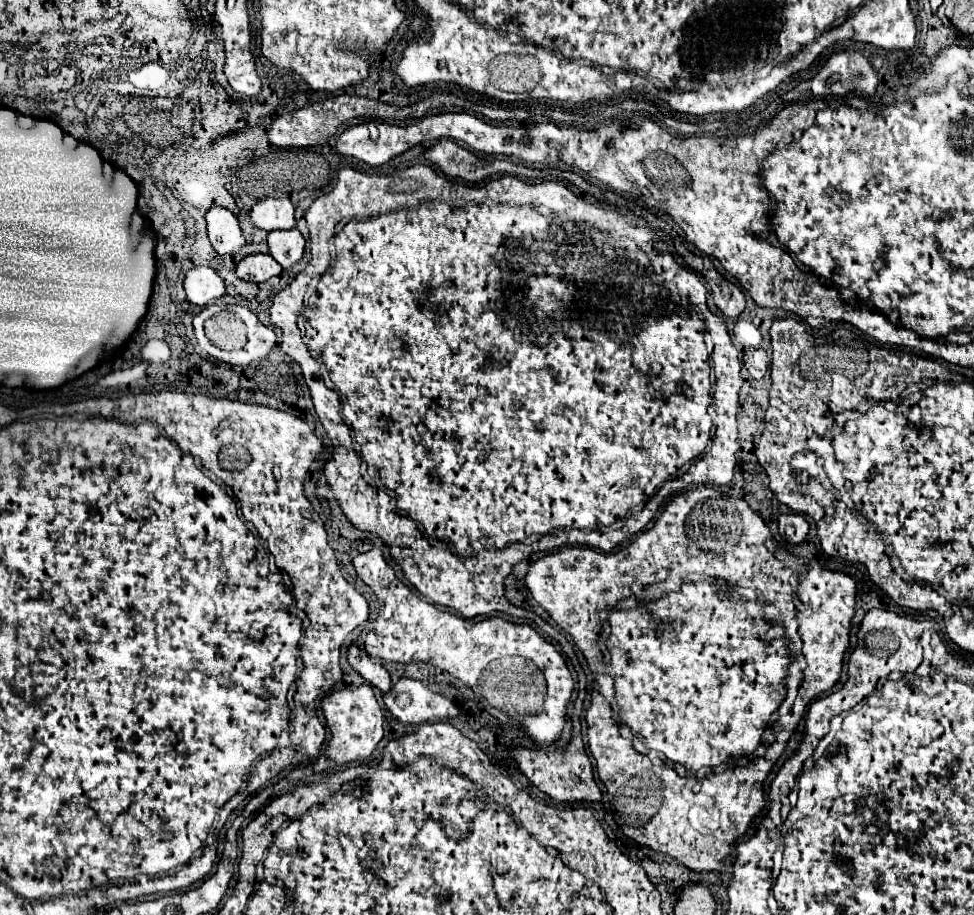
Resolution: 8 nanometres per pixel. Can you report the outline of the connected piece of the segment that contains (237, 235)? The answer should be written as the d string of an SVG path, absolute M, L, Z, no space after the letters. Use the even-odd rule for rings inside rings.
M211 207L205 215L205 221L209 241L219 255L233 255L245 247L245 237L239 229L239 221L231 211L223 207Z

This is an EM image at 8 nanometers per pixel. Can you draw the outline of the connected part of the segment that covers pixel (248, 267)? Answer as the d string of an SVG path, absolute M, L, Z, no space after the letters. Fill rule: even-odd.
M247 255L237 265L237 277L251 283L263 283L275 275L281 275L281 265L275 265L271 255Z

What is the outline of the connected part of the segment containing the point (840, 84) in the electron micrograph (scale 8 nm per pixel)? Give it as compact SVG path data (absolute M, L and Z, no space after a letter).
M859 51L835 53L811 81L813 95L847 95L851 91L873 95L875 87L877 73Z

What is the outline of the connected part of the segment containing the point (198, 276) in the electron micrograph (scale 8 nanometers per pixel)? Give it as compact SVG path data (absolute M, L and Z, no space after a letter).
M211 267L189 269L183 279L183 289L187 293L187 299L199 307L217 301L225 293L223 279Z

